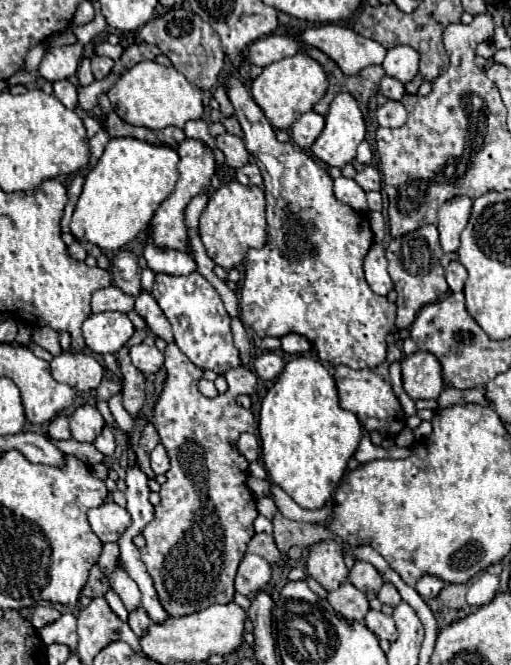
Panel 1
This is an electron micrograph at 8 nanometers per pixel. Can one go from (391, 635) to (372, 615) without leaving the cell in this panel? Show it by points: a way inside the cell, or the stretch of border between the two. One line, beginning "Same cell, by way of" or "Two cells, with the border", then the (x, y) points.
Same cell, by way of (383, 633)

